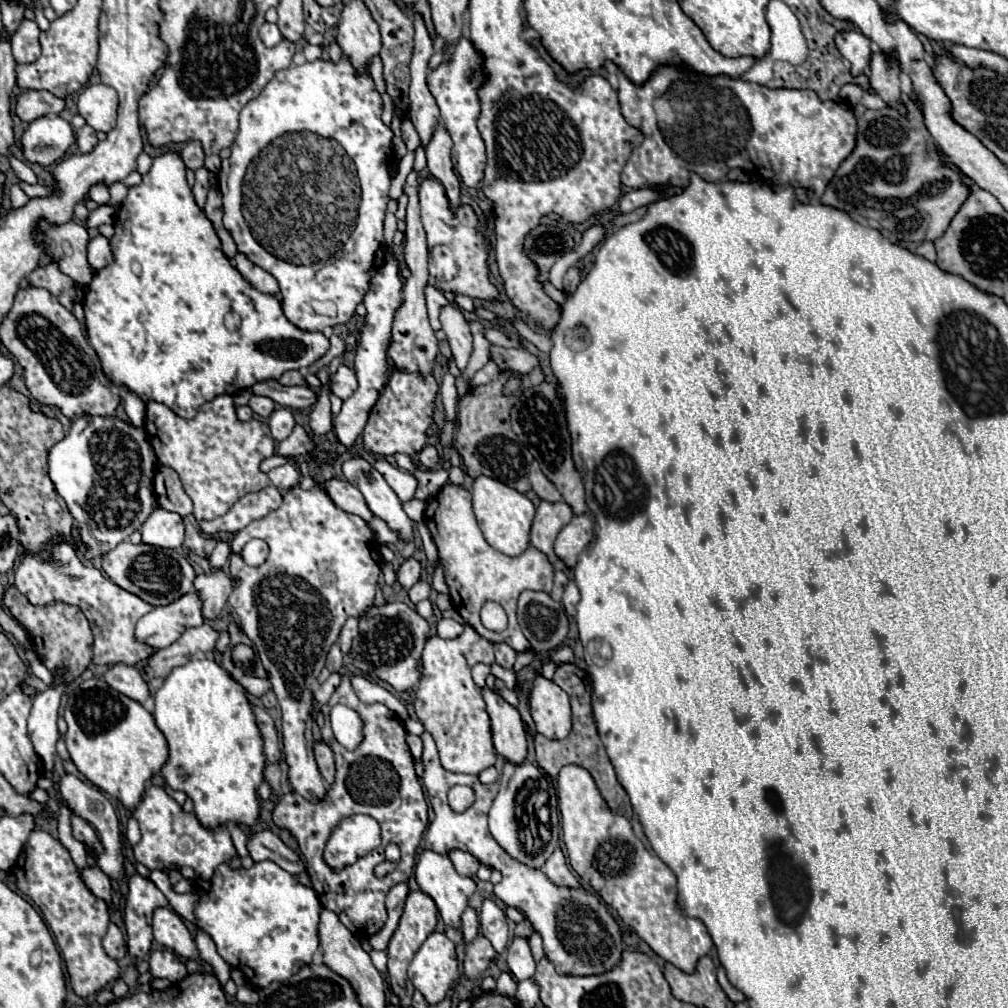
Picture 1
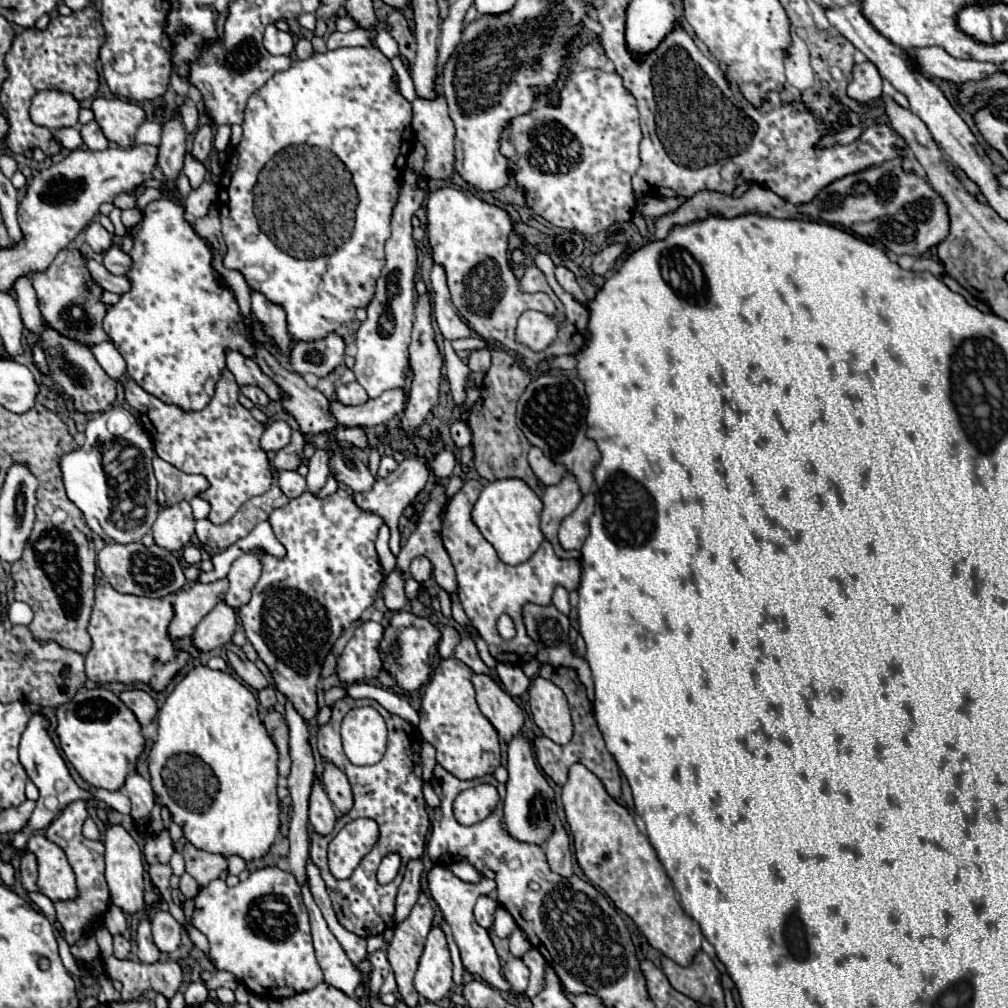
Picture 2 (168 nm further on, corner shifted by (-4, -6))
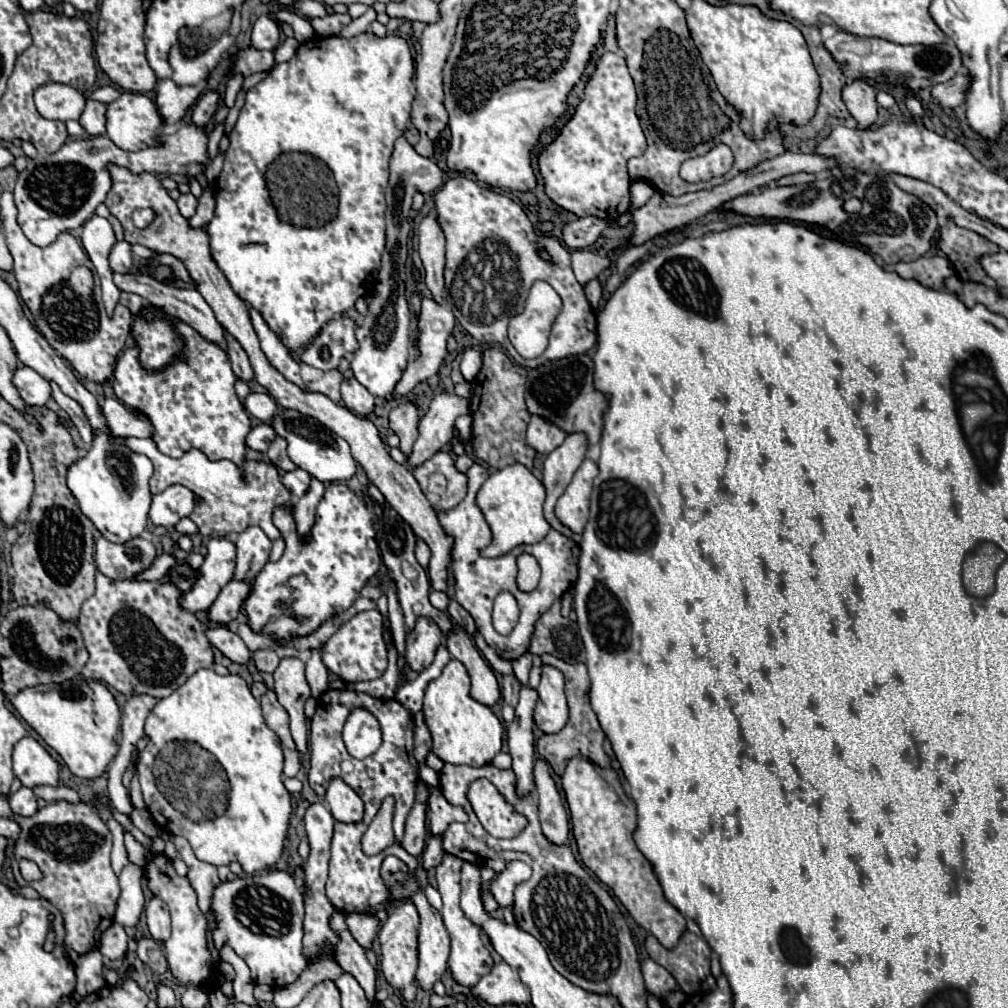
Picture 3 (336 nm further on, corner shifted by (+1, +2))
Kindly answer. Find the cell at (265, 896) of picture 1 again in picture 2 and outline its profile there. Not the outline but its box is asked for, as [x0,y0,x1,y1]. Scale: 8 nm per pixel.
[191,866,323,1000]

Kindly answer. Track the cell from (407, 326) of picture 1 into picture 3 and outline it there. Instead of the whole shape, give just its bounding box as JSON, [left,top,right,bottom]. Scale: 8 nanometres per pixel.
[390,402,418,456]

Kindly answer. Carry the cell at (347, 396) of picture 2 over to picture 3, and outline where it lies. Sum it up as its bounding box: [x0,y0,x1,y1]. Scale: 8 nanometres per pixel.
[342,378,376,416]

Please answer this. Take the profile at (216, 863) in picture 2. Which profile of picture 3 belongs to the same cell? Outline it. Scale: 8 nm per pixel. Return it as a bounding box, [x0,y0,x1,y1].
[178,836,220,912]

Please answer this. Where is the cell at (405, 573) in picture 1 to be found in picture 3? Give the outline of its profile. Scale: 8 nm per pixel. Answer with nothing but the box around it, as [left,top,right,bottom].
[416,540,430,568]

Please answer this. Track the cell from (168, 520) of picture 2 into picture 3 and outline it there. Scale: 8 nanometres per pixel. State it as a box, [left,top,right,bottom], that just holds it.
[150,484,194,528]

